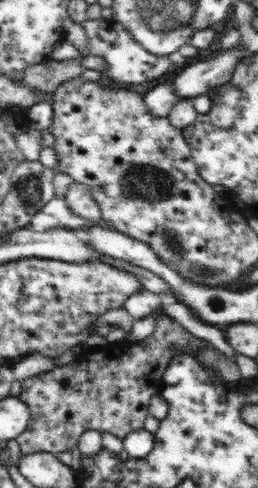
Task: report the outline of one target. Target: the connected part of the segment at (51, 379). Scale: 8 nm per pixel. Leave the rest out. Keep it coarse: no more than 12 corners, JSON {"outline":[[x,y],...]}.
{"outline":[[168,316],[21,381],[21,455],[144,429],[165,368],[212,345]]}

